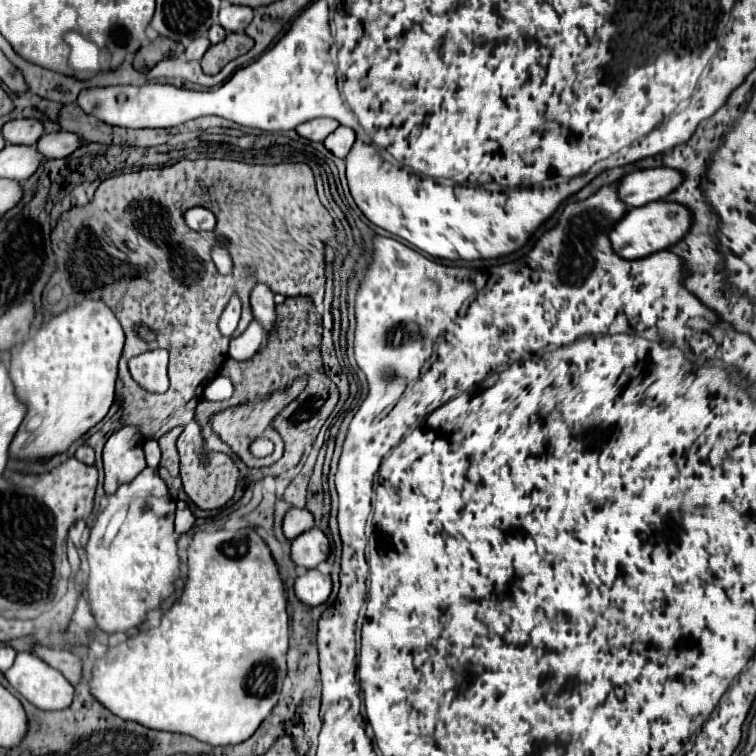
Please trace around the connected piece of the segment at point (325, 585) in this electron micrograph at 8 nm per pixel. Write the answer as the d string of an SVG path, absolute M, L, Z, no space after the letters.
M307 570L295 580L295 594L307 606L323 604L331 594L331 576L319 570Z

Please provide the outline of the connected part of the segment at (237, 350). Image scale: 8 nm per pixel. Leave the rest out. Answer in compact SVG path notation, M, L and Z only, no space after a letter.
M252 320L249 324L249 328L239 336L239 338L233 338L231 340L231 346L229 346L229 358L233 360L245 360L245 358L251 358L257 348L261 348L265 340L265 334L263 334L263 328L257 320Z

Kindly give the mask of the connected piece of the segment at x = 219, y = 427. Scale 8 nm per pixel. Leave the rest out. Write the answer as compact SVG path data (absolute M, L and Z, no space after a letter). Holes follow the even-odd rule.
M307 376L297 378L293 384L289 384L287 390L277 390L277 392L271 392L269 396L265 396L263 400L255 400L255 402L249 402L249 404L243 404L243 406L233 406L233 408L227 408L225 412L213 414L209 424L211 428L213 428L213 432L215 432L227 446L231 446L231 450L233 450L249 468L271 466L273 462L277 462L277 460L283 456L283 446L285 446L281 434L279 434L277 430L273 430L271 422L273 422L273 418L279 414L279 410L283 410L291 400L295 400L295 398L301 394L301 390L305 388L305 384L307 384ZM257 436L267 436L269 440L273 440L275 452L273 452L271 456L267 456L267 458L255 458L255 456L251 456L249 444L251 444L251 440L257 438Z

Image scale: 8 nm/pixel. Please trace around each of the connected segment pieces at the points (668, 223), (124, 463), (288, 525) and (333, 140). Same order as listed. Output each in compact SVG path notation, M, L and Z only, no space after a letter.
M655 200L655 202L649 202L639 208L629 208L629 212L623 216L623 220L617 222L617 226L613 228L609 238L611 238L613 250L621 258L637 260L637 258L645 258L653 252L667 250L669 246L677 244L689 232L691 224L693 224L693 214L687 206L683 206L679 202Z
M127 426L117 430L103 448L105 464L105 494L113 494L121 484L129 484L143 468L145 454L139 434Z
M291 508L283 520L283 534L293 540L297 538L299 534L307 532L309 528L315 526L315 520L313 520L313 514L307 510L307 508Z
M339 126L325 138L325 148L335 154L337 158L345 158L355 142L355 132L347 126Z

